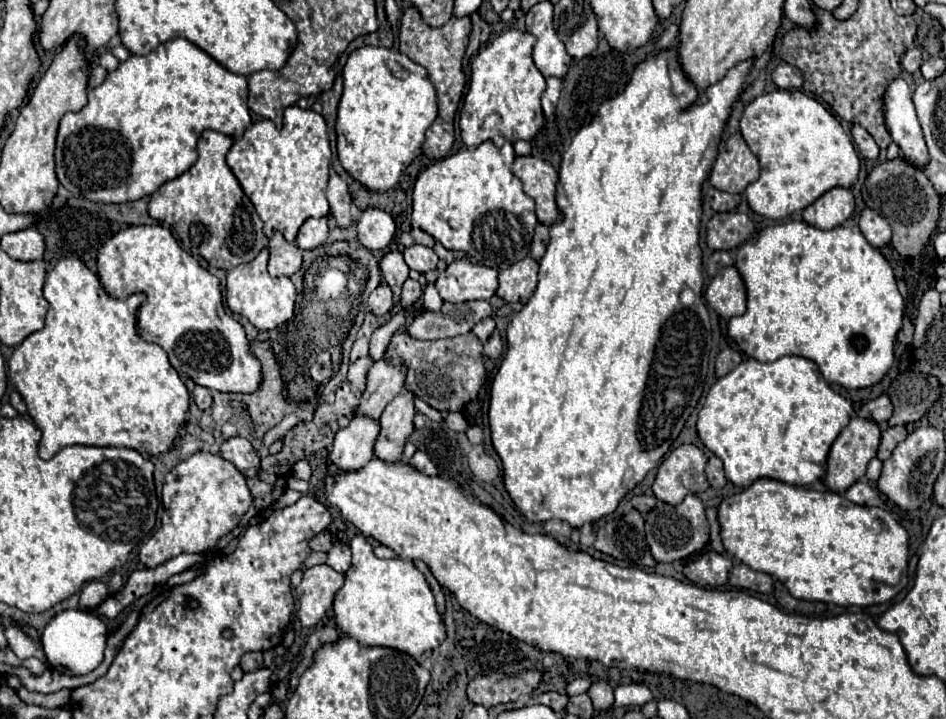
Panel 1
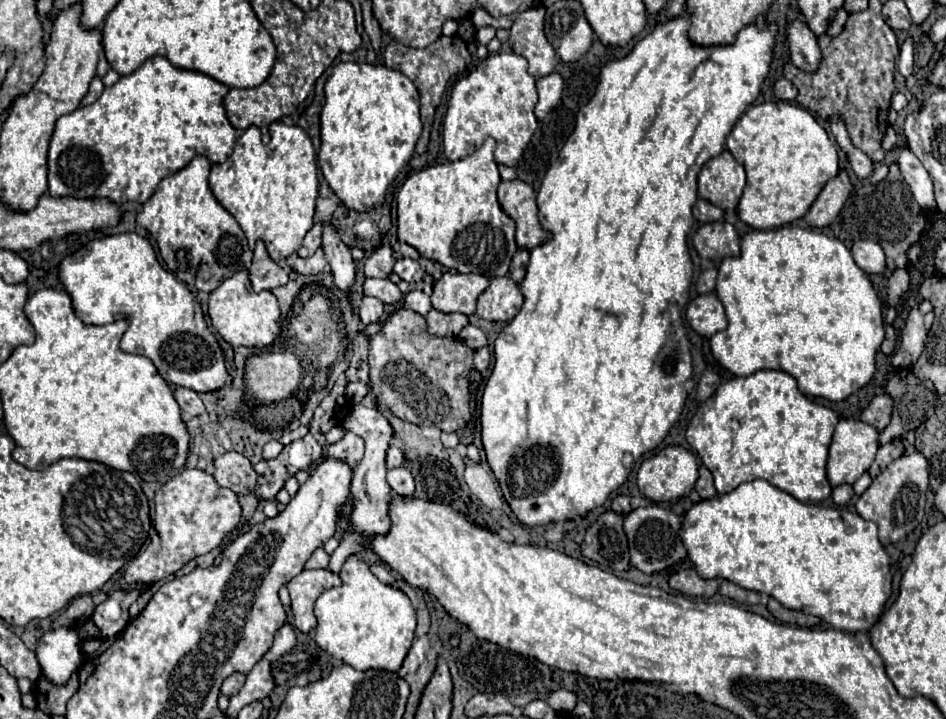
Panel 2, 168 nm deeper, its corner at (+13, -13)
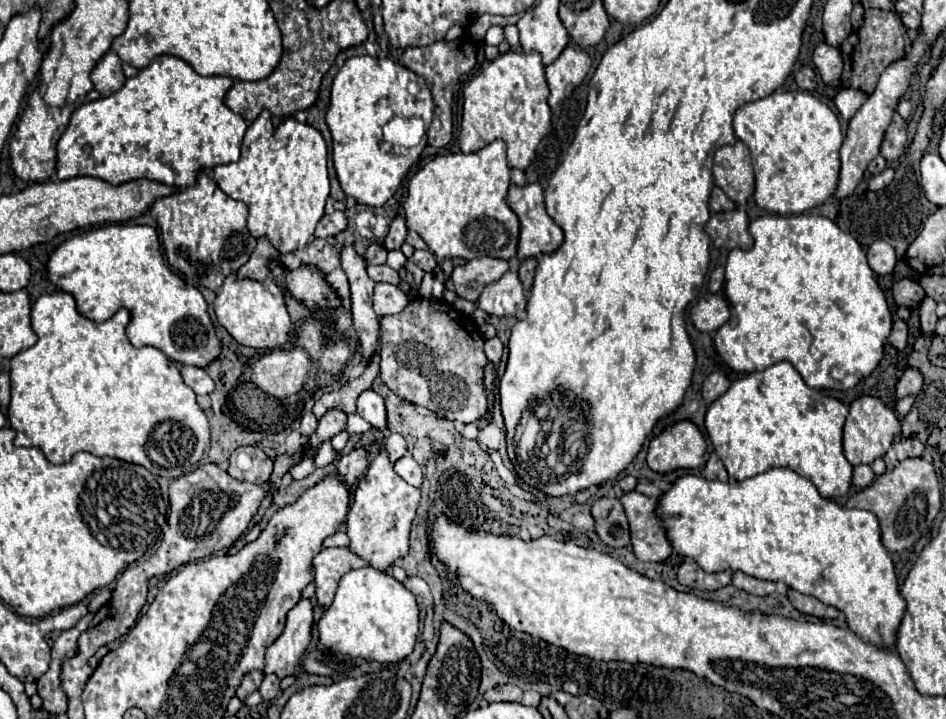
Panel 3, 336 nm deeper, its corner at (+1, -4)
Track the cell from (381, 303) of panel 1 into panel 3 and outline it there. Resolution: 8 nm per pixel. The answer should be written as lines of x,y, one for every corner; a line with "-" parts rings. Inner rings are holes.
376,283
374,287
374,311
378,317
400,313
408,305
408,295
390,283

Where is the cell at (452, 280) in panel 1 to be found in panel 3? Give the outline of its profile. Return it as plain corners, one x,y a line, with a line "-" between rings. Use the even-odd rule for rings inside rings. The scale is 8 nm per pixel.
480,257
466,261
464,265
458,265
452,273
452,283
456,289
456,295
468,301
476,301
482,293
482,289
488,283
498,281
508,271
506,259
494,259
494,257

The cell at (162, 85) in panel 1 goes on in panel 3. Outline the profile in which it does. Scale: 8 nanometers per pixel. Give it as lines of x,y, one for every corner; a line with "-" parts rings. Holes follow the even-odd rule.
156,57
136,77
126,79
120,91
112,93
110,97
84,103
72,113
70,123
56,145
58,179
90,175
112,185
134,179
150,179
176,187
194,185
204,169
234,163
240,157
240,143
246,133
246,121
224,105
224,95
230,87
232,79
228,77
202,77
178,57

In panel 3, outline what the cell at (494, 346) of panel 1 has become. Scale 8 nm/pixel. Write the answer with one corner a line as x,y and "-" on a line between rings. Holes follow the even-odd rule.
498,337
488,339
488,341
486,341
486,347
484,347
484,353
486,353
486,357
488,357
492,363
498,363
500,357
502,357
502,353
504,353
502,341
500,341

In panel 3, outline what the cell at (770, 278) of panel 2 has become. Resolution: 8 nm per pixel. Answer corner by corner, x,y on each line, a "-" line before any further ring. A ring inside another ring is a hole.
802,213
802,215
762,215
758,219
754,219
750,223
750,235
754,239
754,247
744,251
744,249
732,249
726,261
726,283
724,283
724,297
728,299
730,305
730,313
732,317
716,331
714,335
714,347
716,353
720,355
720,359
724,361
726,367
730,367
736,373
754,373
754,371
764,371
768,369
772,363
778,361
790,361
796,371
802,375
804,383
812,389
838,389
838,391
846,391
852,389
858,381
862,381
864,377
868,377
876,365
882,359
882,347
884,341
892,329
892,319
890,319
890,309
886,303
886,297
882,293
882,289
878,287
872,269
868,267
866,261
866,253
860,247
860,243
844,233
834,221
830,221
828,217
822,215
810,215
810,213

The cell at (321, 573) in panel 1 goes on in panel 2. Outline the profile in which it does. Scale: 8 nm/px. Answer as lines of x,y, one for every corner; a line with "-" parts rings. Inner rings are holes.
302,570
298,576
294,576
288,582
290,598
292,598
292,614
294,614
294,626
308,634
316,626
314,616
314,602
316,598
328,590
340,584
340,576
330,570

